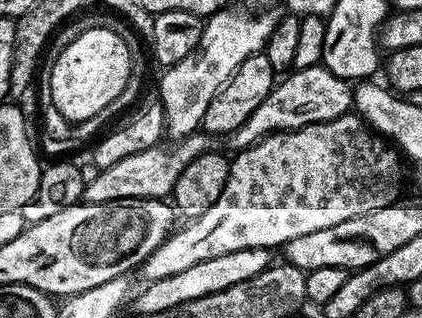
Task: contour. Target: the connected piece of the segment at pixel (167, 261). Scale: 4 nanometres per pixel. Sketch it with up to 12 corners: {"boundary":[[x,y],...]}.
{"boundary":[[357,114],[265,136],[140,265],[278,250],[403,195]]}

